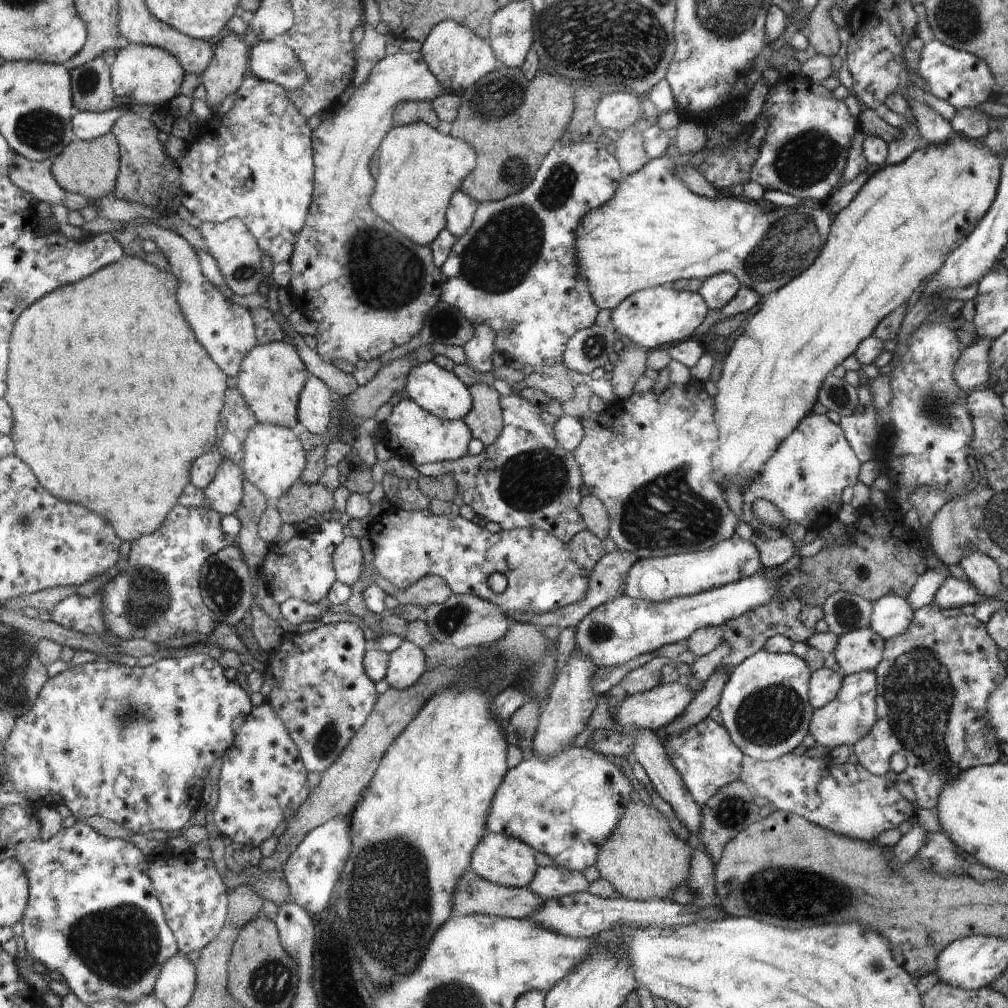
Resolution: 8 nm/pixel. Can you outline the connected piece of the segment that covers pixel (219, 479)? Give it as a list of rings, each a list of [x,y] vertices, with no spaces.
[[[226,457],[214,482],[205,490],[210,507],[223,516],[235,515],[243,498],[243,476],[242,467]]]

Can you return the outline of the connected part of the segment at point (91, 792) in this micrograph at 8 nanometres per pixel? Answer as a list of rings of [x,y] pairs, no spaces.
[[[204,653],[190,654],[181,658],[160,659],[149,667],[130,667],[113,661],[97,659],[91,663],[67,668],[56,677],[52,677],[46,684],[36,706],[24,716],[18,717],[18,722],[10,740],[6,742],[6,756],[9,776],[16,782],[16,792],[28,796],[34,805],[68,806],[78,821],[86,821],[92,816],[103,816],[108,820],[117,822],[130,828],[138,834],[148,834],[152,830],[164,832],[180,832],[185,830],[194,813],[206,802],[209,791],[209,776],[214,764],[234,746],[236,730],[246,722],[248,714],[252,712],[252,704],[248,694],[226,678],[225,668],[220,659]]]

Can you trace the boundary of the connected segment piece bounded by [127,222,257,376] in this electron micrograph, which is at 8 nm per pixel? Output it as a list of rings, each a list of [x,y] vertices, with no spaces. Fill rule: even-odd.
[[[151,222],[150,226],[127,226],[134,233],[138,233],[142,240],[154,240],[159,249],[166,252],[170,259],[173,272],[180,280],[179,300],[192,328],[212,358],[224,369],[228,376],[239,373],[241,362],[245,356],[257,345],[255,326],[251,311],[230,300],[221,288],[218,288],[206,276],[200,260],[199,250],[178,231],[173,231],[168,225]]]

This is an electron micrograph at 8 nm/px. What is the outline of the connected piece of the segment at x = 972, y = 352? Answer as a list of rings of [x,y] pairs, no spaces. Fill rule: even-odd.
[[[980,337],[976,344],[968,345],[963,356],[960,356],[952,374],[956,384],[959,384],[963,391],[973,391],[984,387],[992,376],[990,358],[988,358],[992,342],[994,341]]]

